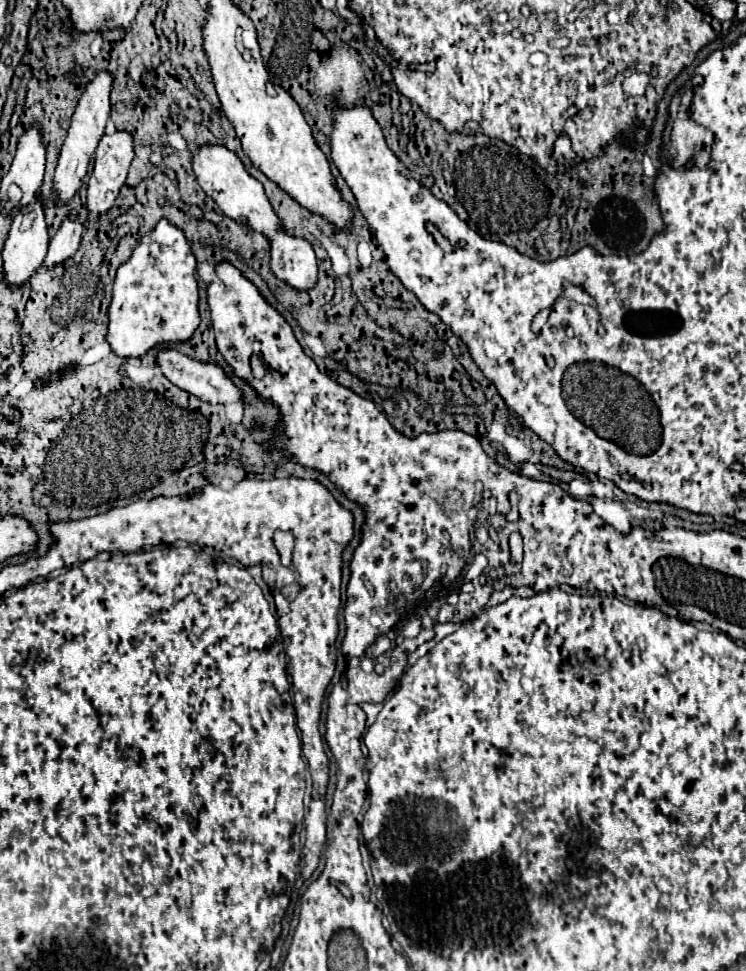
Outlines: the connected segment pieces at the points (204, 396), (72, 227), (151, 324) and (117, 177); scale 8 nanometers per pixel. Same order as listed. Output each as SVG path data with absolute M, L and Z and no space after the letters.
M160 349L158 355L156 355L156 363L162 371L162 375L172 381L176 387L196 395L198 399L202 401L208 401L208 403L222 403L222 405L228 405L228 403L242 403L244 405L244 391L240 387L236 387L236 383L226 375L226 371L216 365L216 363L204 363L204 361L198 361L194 357L188 357L176 349Z
M66 215L56 231L56 235L50 239L48 255L44 259L44 265L52 267L58 263L64 263L68 257L76 253L80 247L80 237L82 237L84 225L78 221L76 215Z
M160 219L150 233L150 243L140 243L132 251L130 259L118 267L112 291L112 303L108 309L108 343L112 351L120 357L140 357L158 343L168 341L186 341L192 337L200 323L198 315L198 283L194 277L196 257L192 253L190 241L184 237L184 231L172 225L168 219Z
M114 129L112 133L106 133L100 139L96 155L94 155L94 171L92 171L90 185L88 185L88 211L90 211L88 221L90 223L94 223L102 213L106 213L114 205L114 199L126 181L126 173L128 173L132 159L134 159L134 137L132 137L132 133Z

